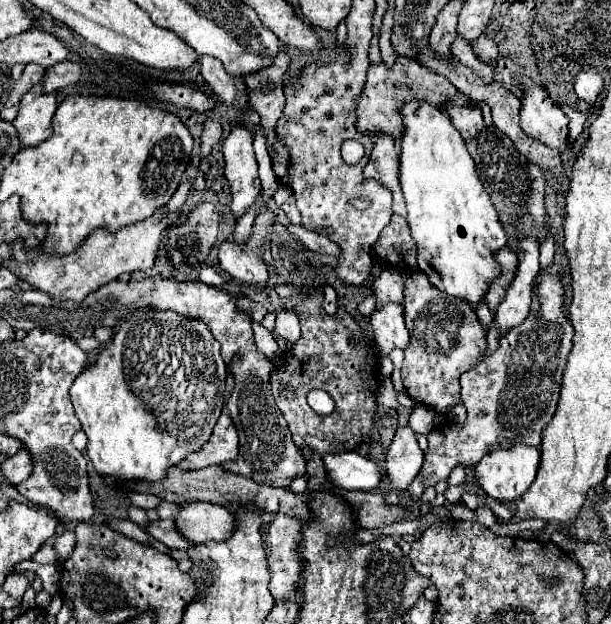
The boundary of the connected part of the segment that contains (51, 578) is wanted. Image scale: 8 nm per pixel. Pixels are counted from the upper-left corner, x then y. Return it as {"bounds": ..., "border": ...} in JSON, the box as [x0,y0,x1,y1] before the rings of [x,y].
{"bounds":[16,561,60,596],"border":[[[22,561],[20,565],[16,565],[16,573],[32,573],[37,575],[42,581],[42,587],[45,591],[54,596],[59,593],[60,569],[58,564],[38,564],[34,561]]]}

